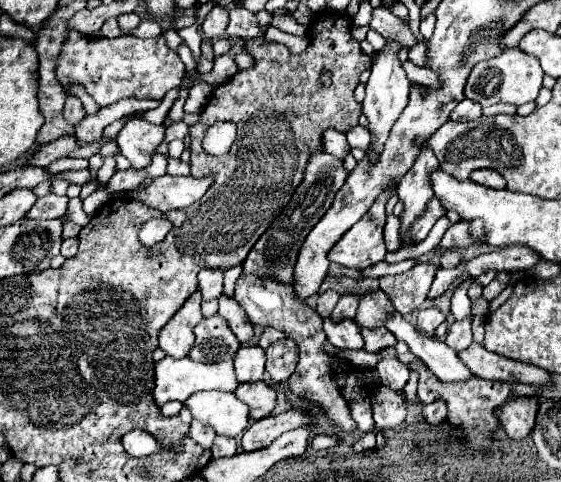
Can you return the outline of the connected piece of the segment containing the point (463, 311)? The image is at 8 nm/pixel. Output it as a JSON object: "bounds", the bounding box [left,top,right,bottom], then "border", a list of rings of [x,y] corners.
{"bounds":[451,279,471,319],"border":[[[469,279],[467,283],[463,283],[459,289],[455,289],[455,293],[453,293],[453,299],[451,299],[451,315],[453,315],[455,319],[465,317],[465,315],[471,311],[471,301],[469,301],[469,297],[467,297],[467,287],[469,287],[469,283],[471,283],[471,279]]]}

